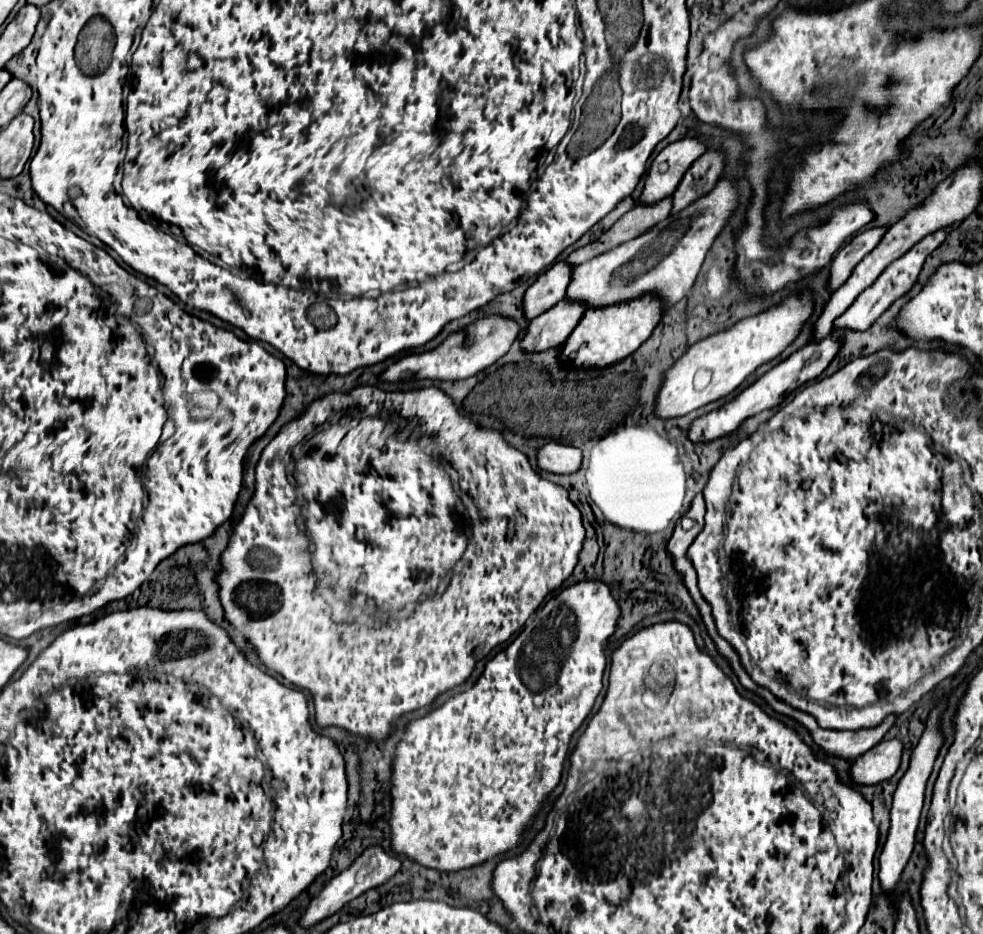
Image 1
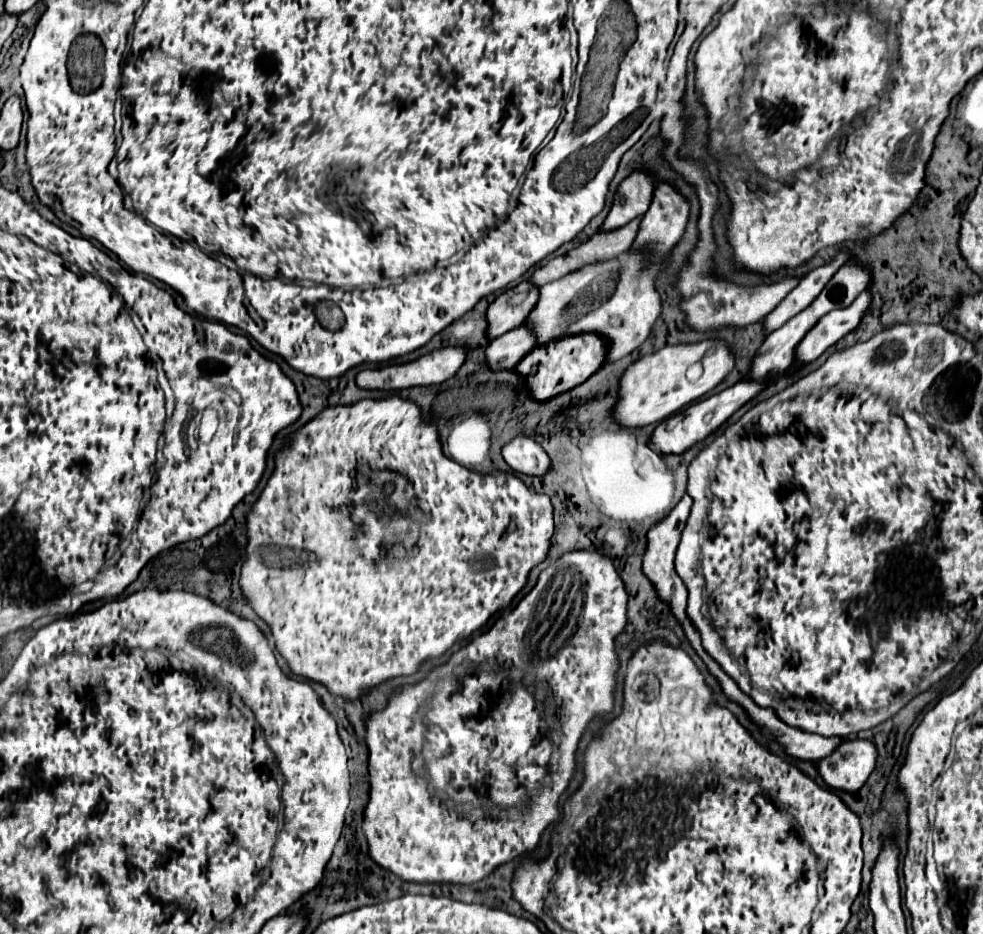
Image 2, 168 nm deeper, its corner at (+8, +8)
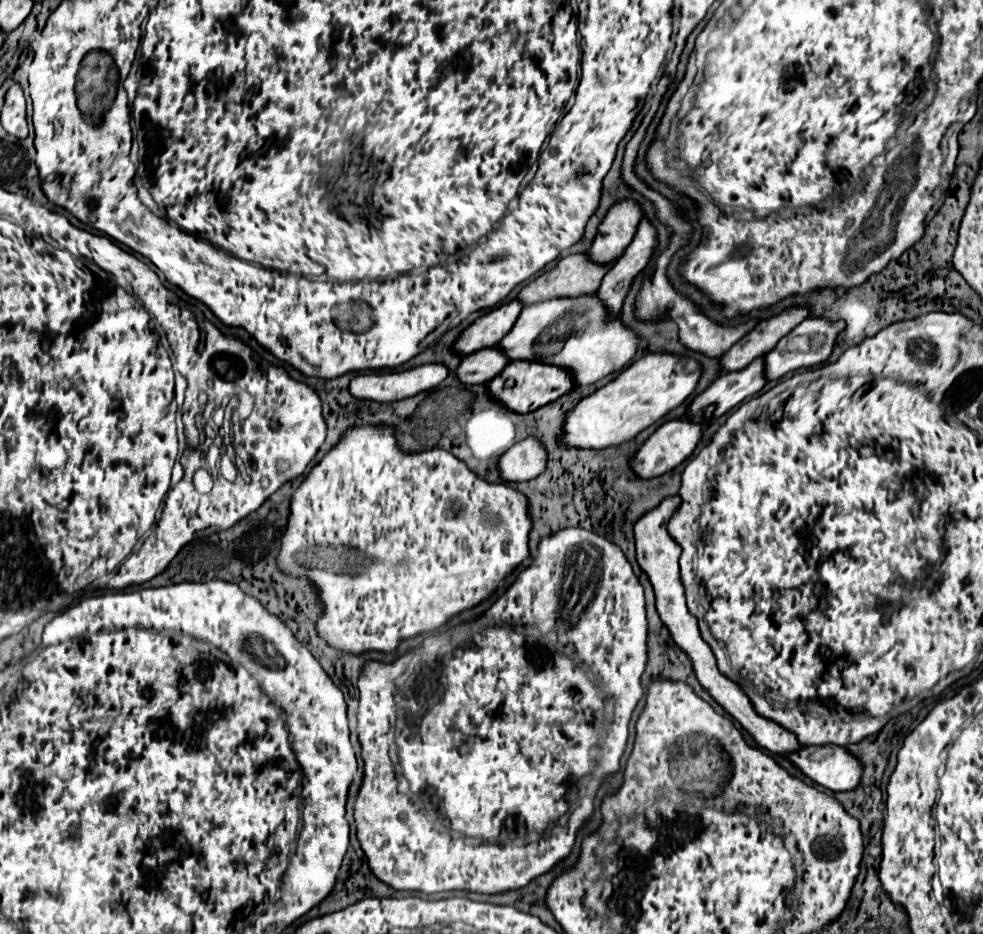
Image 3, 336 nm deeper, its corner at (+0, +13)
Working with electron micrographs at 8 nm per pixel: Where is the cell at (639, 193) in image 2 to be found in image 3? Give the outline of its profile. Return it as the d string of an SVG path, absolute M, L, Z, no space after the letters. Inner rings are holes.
M632 198L618 200L602 220L600 232L592 248L588 250L588 256L600 264L620 258L624 248L632 242L640 220L642 220L642 206L636 200Z

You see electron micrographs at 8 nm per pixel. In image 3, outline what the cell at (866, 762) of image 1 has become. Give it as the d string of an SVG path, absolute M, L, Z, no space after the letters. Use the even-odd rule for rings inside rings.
M806 746L786 756L808 778L832 792L852 790L862 780L862 762L842 746Z

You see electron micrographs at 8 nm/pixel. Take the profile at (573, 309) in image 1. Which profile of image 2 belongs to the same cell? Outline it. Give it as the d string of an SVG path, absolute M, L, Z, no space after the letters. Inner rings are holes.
M520 325L508 333L504 333L502 337L494 339L488 343L486 347L486 365L490 371L506 371L506 369L514 369L516 363L532 351L532 347L536 345L536 337L534 333Z

